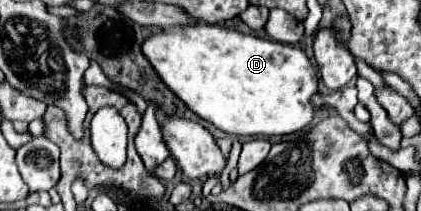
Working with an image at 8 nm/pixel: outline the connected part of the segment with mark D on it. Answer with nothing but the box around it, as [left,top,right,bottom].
[143,25,319,137]

